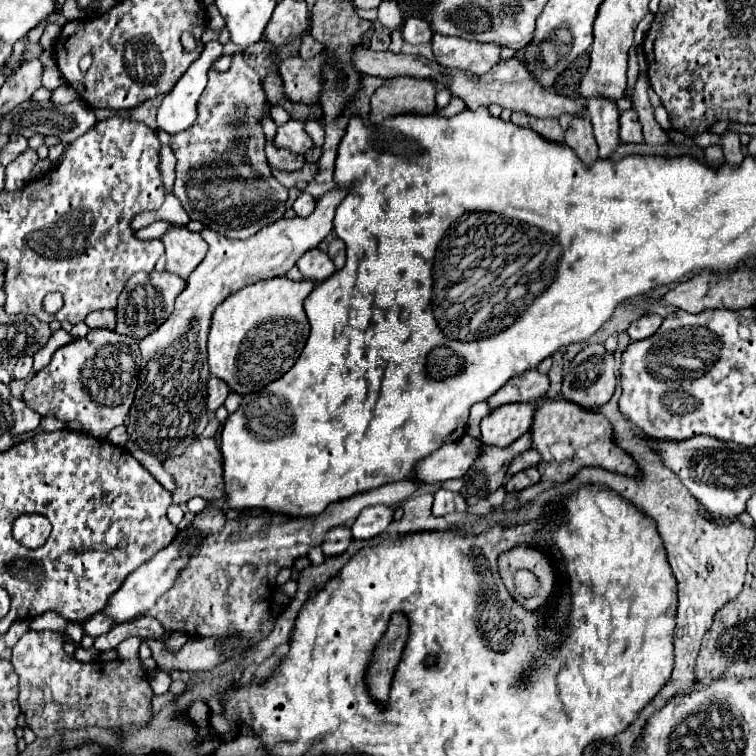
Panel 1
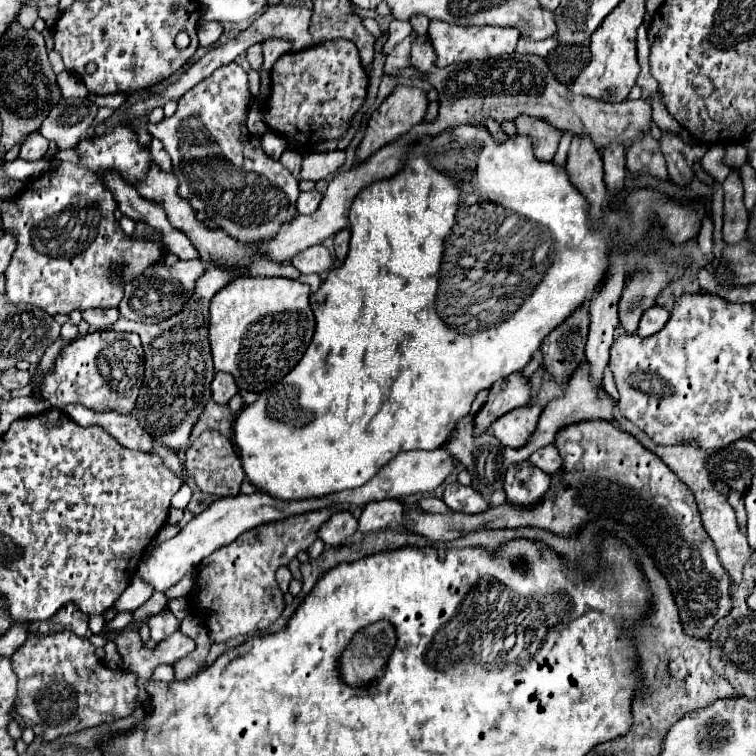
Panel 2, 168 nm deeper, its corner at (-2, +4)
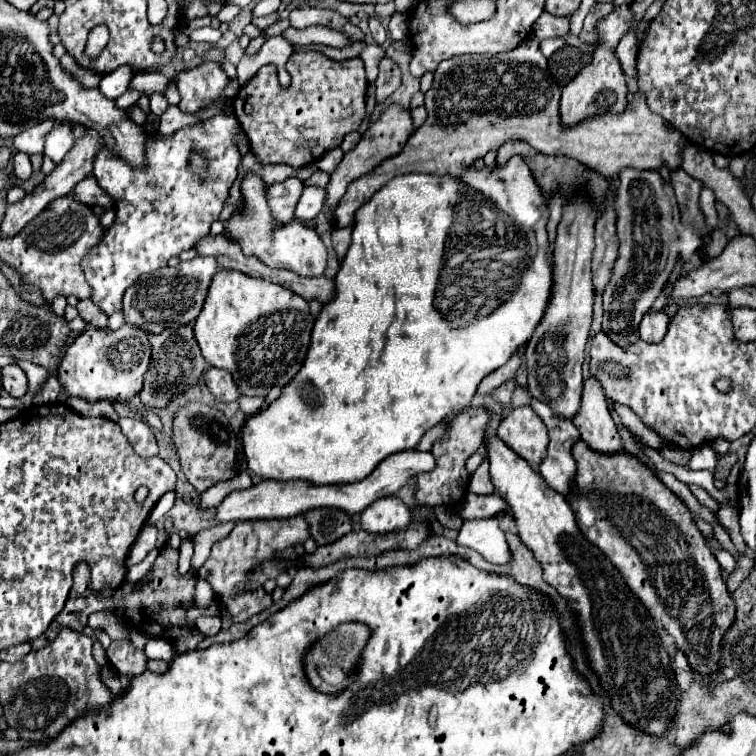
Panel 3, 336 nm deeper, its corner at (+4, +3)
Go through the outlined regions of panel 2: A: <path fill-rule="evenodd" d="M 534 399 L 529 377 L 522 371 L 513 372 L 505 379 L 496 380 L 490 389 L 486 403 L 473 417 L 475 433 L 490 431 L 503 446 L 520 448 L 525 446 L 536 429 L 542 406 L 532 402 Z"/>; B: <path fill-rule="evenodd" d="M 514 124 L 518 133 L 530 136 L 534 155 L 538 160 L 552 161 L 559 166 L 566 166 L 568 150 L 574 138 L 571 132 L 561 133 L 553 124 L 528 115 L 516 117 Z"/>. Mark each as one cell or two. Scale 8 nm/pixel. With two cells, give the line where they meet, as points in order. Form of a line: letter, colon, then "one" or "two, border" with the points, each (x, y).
A: two, border (531, 402), (514, 407), (500, 415), (489, 426), (489, 430)
B: two, border (562, 133), (557, 142), (552, 160)

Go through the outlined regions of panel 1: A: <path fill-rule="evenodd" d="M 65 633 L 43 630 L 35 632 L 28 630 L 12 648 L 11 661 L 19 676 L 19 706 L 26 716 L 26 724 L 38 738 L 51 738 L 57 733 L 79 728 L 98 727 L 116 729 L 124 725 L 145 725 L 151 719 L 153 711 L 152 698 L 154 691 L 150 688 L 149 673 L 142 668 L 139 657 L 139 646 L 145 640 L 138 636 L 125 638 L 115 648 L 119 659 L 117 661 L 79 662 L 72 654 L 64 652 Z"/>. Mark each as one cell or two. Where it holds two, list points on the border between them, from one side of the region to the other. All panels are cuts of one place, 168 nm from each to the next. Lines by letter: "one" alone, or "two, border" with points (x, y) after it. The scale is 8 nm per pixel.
A: one

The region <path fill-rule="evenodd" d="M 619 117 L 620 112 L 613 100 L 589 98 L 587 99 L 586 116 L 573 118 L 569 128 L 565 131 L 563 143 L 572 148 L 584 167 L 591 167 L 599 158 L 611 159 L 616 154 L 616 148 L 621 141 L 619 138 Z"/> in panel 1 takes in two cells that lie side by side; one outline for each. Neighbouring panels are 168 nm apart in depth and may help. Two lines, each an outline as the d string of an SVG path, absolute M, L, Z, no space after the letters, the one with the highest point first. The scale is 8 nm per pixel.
M607 98L587 99L586 117L592 124L594 139L598 146L599 158L611 159L620 144L620 112L613 100Z
M574 117L565 131L564 144L572 148L584 167L591 167L599 159L592 124L588 117Z

